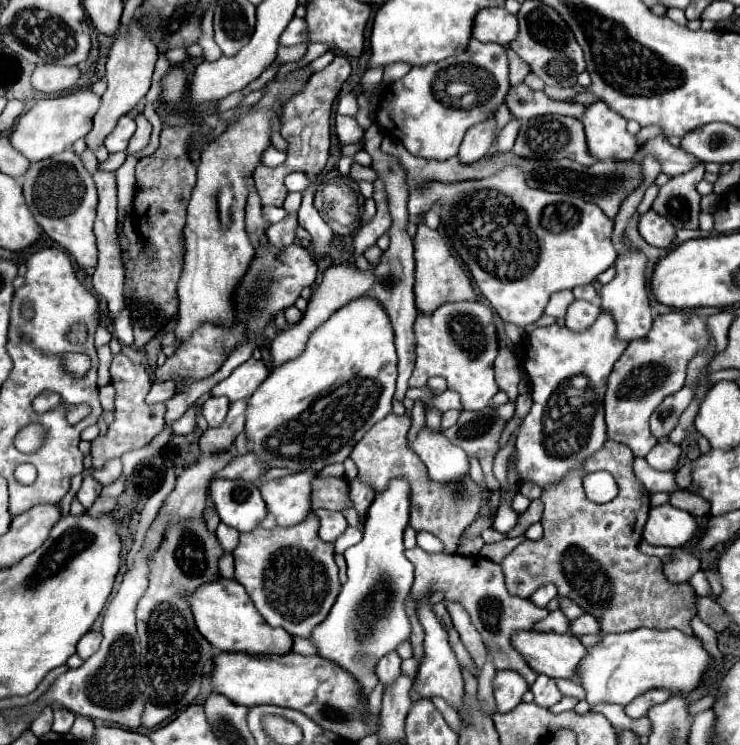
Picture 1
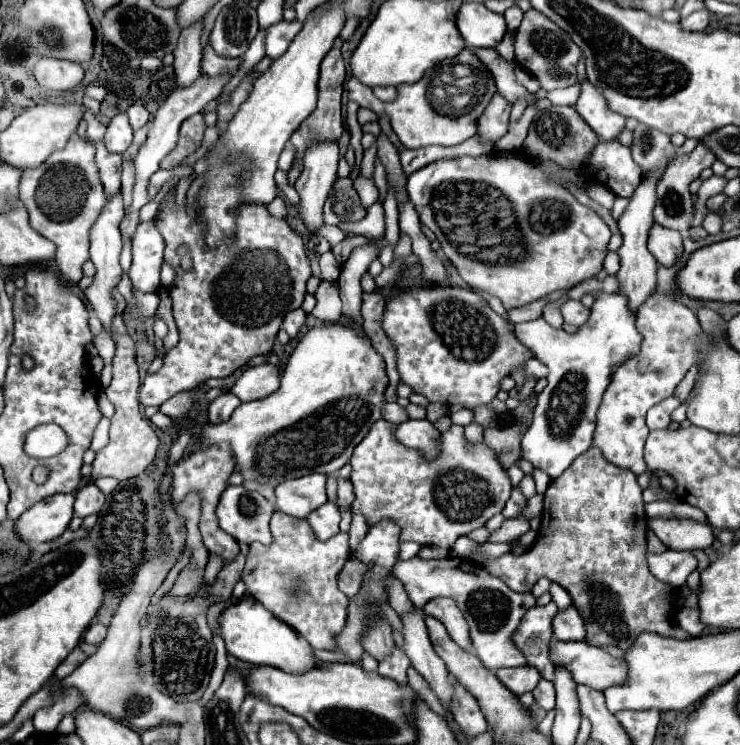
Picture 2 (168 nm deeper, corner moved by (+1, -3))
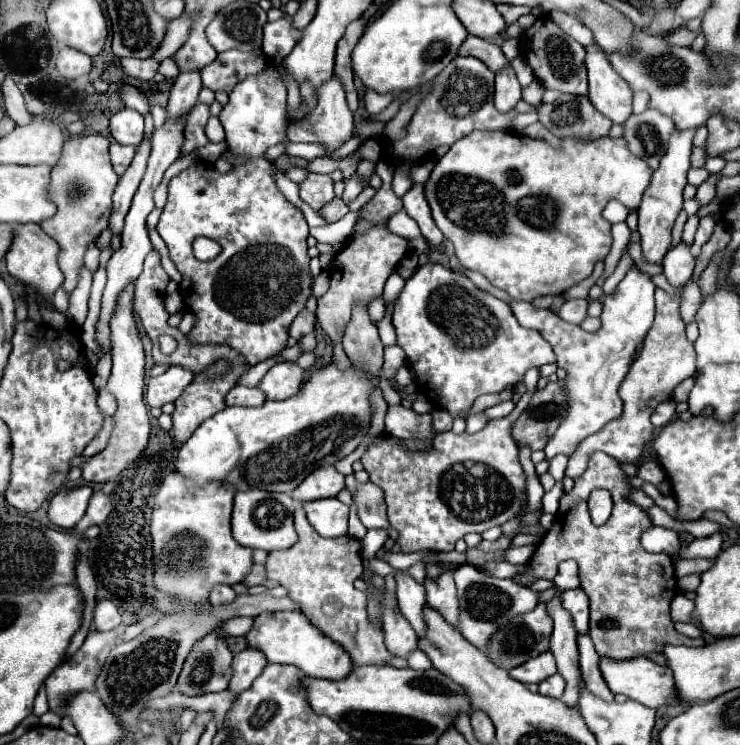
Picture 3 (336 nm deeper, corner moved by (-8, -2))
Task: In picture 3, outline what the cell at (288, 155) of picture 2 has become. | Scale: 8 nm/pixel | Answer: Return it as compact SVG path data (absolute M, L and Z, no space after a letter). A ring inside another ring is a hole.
M309 173L309 177L299 185L301 199L315 211L319 211L325 203L329 203L333 195L333 183L329 175L319 175L319 173Z

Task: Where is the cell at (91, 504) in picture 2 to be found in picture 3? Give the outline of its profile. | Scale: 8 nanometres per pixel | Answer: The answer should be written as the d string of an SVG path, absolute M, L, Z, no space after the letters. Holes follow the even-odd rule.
M95 491L91 501L89 501L89 509L85 513L85 517L73 527L77 533L85 533L87 527L91 525L101 525L111 513L111 501L103 491Z

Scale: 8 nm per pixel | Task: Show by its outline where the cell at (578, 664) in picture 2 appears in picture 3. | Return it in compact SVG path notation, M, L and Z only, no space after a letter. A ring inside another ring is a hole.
M603 657L601 669L603 669L603 677L605 677L605 681L613 693L623 693L629 699L633 699L645 707L659 709L659 707L667 707L667 705L691 705L691 703L679 701L671 669L657 665L647 657L637 657L631 661L607 661Z

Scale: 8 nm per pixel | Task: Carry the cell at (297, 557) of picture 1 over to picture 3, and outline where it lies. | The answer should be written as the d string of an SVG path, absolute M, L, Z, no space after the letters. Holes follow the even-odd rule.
M303 507L295 511L295 529L299 541L291 549L269 553L265 563L267 577L279 581L289 591L289 597L303 607L311 623L343 645L357 665L385 665L395 655L385 647L383 627L371 625L369 621L367 595L353 587L353 581L363 573L359 541L347 535L335 539L321 537L309 525Z

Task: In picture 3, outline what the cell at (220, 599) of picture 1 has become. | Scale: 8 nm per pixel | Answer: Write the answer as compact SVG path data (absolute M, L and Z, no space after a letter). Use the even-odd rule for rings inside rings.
M279 611L279 613L261 613L255 617L253 629L245 635L251 647L257 647L265 653L269 663L285 663L285 665L295 665L303 669L305 675L309 677L319 677L319 679L329 679L329 681L339 681L347 677L353 669L351 655L343 647L339 647L333 639L323 635L309 619L307 615L299 611Z

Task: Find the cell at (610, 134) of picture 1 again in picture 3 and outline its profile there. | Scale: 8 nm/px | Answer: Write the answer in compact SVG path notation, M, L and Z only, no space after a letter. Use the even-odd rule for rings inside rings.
M589 45L585 51L591 103L613 123L627 121L627 117L631 115L631 87L611 67L607 53L599 45Z

